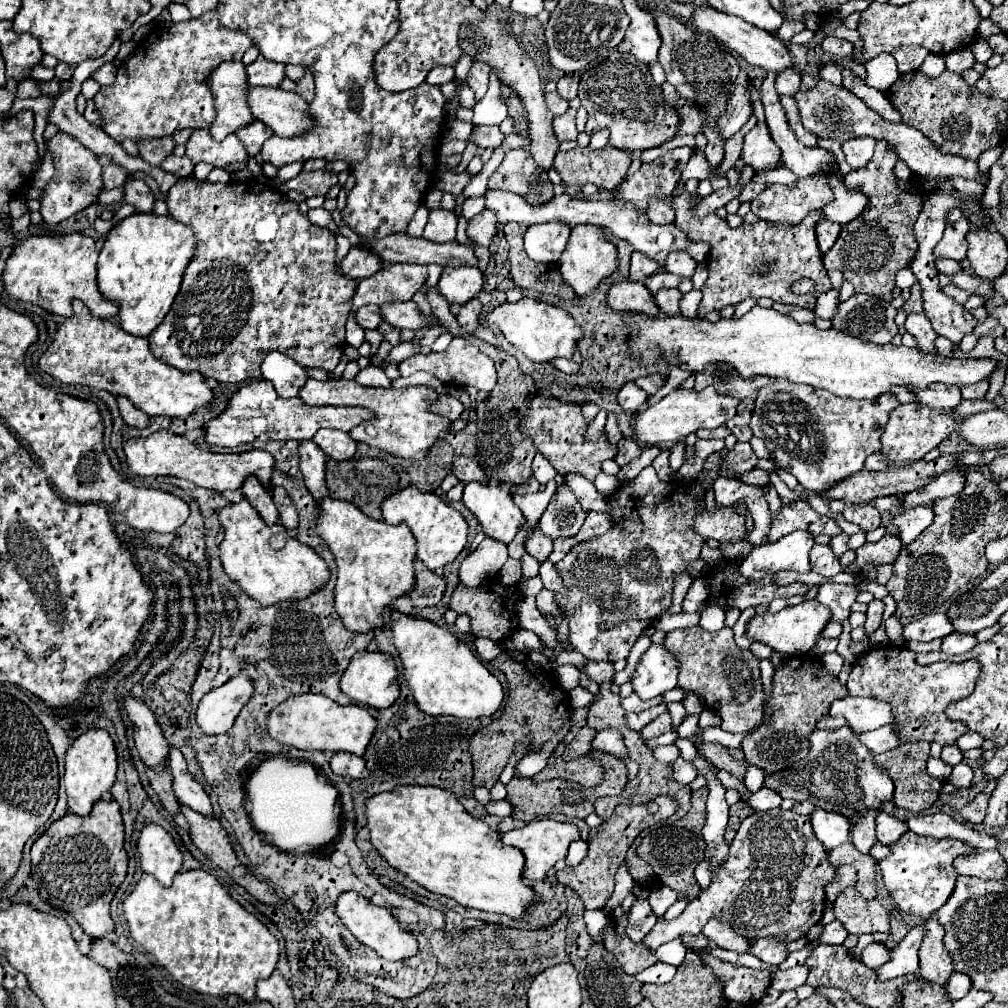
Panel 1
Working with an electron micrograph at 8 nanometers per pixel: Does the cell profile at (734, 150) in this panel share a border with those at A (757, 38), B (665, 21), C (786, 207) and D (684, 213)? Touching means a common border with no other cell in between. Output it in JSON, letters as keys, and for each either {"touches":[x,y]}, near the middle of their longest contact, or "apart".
{"A":"apart","B":{"touches":[723,156]},"C":"apart","D":"apart"}

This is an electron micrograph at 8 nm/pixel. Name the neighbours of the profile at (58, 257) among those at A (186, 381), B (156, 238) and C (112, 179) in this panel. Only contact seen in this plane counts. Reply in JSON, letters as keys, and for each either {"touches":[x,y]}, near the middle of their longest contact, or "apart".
{"A":{"touches":[88,309]},"B":{"touches":[100,290]},"C":"apart"}

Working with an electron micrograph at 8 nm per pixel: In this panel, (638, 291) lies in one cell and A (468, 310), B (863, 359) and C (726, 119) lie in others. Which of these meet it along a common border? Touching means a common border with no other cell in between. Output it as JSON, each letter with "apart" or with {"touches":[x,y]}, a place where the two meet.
{"A":"apart","B":{"touches":[640,314]},"C":"apart"}

